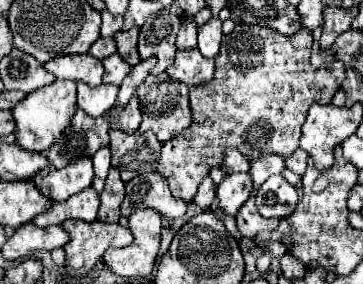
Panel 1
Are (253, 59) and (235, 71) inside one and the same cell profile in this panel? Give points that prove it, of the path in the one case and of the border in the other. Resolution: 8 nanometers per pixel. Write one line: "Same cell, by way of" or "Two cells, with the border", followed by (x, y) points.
Same cell, by way of (245, 64)

